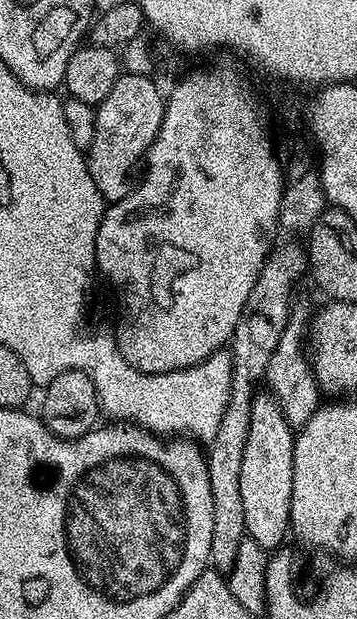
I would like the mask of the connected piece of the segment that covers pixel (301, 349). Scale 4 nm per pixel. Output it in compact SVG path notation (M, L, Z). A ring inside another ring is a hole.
M299 305L293 306L286 329L278 341L278 349L274 349L274 357L270 357L270 365L266 365L264 374L267 390L272 398L278 401L286 421L294 429L304 427L306 421L310 421L310 417L322 405L322 392L320 386L316 384L310 355L306 350L306 340L309 335L310 311Z

